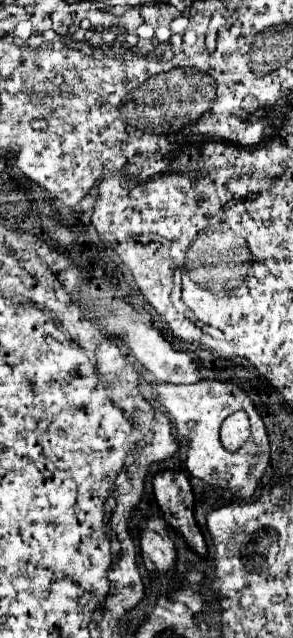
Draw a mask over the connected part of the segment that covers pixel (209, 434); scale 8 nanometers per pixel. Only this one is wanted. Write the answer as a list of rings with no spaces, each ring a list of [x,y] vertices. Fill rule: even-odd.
[[[199,380],[187,386],[155,382],[153,390],[157,394],[157,400],[171,414],[171,420],[175,422],[177,432],[189,440],[189,452],[185,462],[187,472],[193,478],[199,478],[215,488],[231,490],[237,498],[251,498],[259,488],[261,478],[267,472],[271,448],[269,448],[265,424],[257,408],[253,406],[251,398],[247,396],[247,392],[239,384],[219,382],[219,380]],[[237,410],[245,410],[249,414],[251,436],[247,438],[243,448],[239,448],[237,452],[227,452],[219,442],[219,428],[221,428],[221,422]]]

